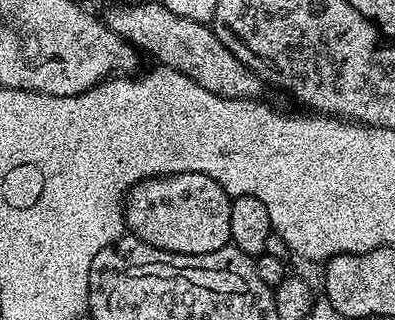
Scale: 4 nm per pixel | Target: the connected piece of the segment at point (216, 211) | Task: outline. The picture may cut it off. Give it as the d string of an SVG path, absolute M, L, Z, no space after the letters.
M199 172L147 178L127 191L125 228L132 237L172 254L206 254L230 245L231 196Z

